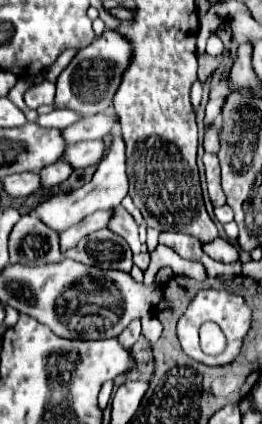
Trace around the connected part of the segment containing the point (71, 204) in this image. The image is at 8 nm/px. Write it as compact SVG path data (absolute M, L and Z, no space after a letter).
M121 136L113 138L107 154L101 158L101 162L97 164L97 172L93 174L93 180L83 184L81 188L77 190L71 190L67 194L57 194L57 196L51 196L49 200L41 202L33 212L35 216L45 224L49 226L51 230L55 232L63 232L67 230L69 226L81 222L85 216L93 214L95 210L111 210L113 206L119 206L121 200L127 196L127 172L125 172L127 164L125 164L125 142Z

